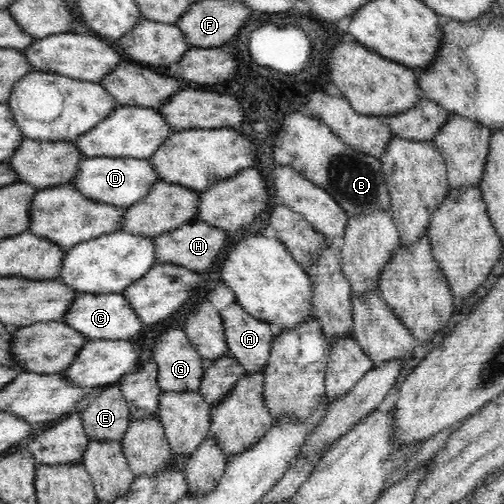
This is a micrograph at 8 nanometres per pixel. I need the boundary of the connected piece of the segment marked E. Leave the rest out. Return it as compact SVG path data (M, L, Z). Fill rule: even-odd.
M114 383L94 389L88 392L88 397L80 413L89 438L121 444L133 417L119 385Z

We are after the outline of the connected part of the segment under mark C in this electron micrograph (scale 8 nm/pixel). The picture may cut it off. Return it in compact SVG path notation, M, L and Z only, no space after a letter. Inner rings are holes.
M76 293L62 321L85 336L88 341L130 340L146 326L122 293Z

